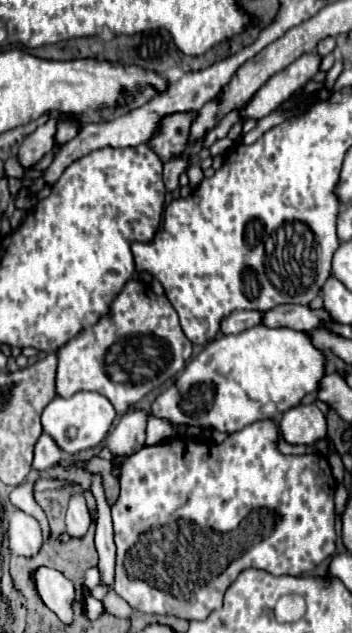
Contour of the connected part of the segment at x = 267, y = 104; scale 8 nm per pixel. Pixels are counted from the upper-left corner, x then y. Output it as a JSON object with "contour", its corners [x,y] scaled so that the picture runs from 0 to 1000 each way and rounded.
{"contour":[[[861,85],[810,111],[776,117],[730,145],[724,152],[679,174],[679,186],[696,193],[707,186],[741,190],[776,174],[787,174],[804,161],[815,161],[844,142],[855,142],[906,111],[906,88]]]}

